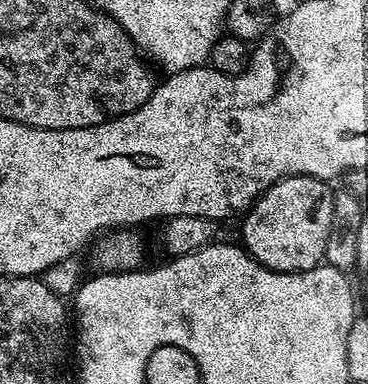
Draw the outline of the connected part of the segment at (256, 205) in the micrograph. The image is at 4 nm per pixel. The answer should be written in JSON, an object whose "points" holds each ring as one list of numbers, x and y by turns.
{"points":[[295,174,278,180,261,194,243,215,242,245,253,258,271,270,309,270,324,262,326,240,330,240,334,204,333,187,325,179]]}

